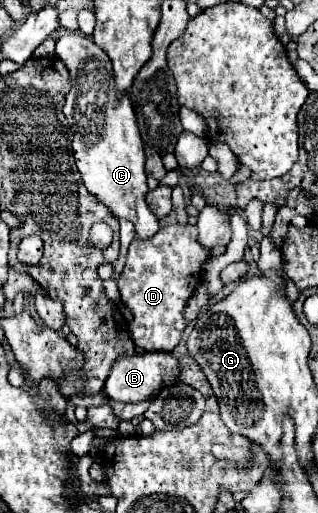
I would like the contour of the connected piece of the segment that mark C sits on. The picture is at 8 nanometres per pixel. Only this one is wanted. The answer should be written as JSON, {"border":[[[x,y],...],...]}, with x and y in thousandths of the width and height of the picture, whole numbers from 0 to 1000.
{"border":[[[208,60],[176,84],[176,111],[195,115],[220,138],[226,173],[208,185],[201,224],[233,259],[226,294],[264,361],[289,372],[289,380],[321,388],[333,404],[346,404],[358,423],[415,431],[428,462],[459,466],[484,458],[503,446],[503,431],[453,392],[465,365],[453,353],[459,333],[447,267],[415,216],[409,185],[371,185],[358,170],[358,142],[340,107],[289,80],[289,72],[245,60]]]}

